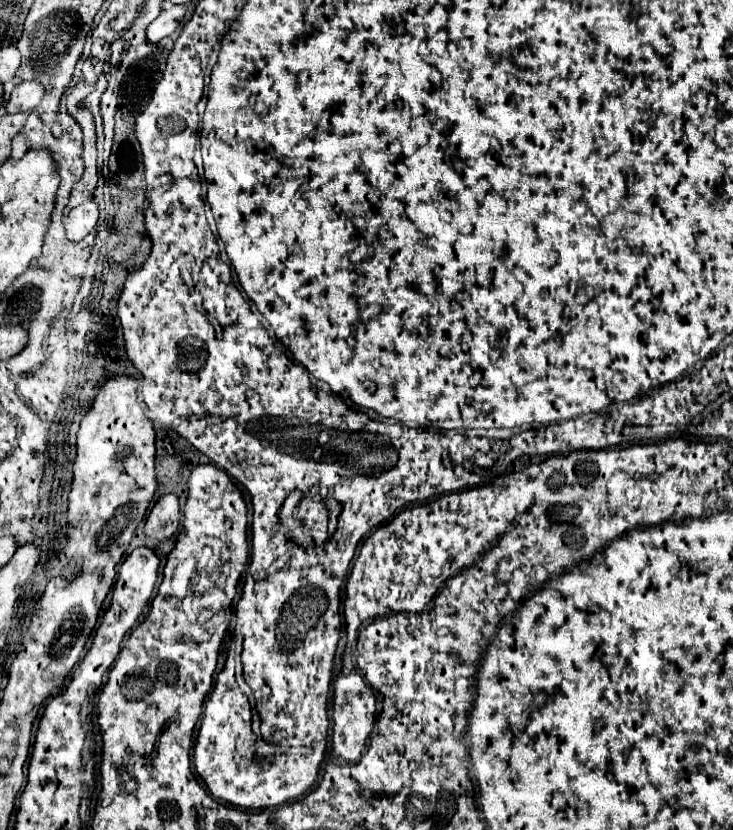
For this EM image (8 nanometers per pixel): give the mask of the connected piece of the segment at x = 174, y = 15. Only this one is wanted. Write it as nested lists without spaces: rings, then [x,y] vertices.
[[[168,6],[168,8],[164,8],[160,12],[160,16],[154,22],[150,22],[150,26],[146,28],[146,42],[156,44],[162,38],[174,34],[174,30],[180,26],[180,22],[184,18],[184,12],[186,12],[184,6]]]

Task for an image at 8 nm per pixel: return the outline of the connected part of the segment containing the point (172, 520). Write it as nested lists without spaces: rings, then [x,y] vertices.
[[[166,494],[166,496],[158,498],[158,502],[148,512],[146,524],[144,524],[144,534],[154,540],[166,540],[178,530],[178,524],[180,524],[178,496]]]

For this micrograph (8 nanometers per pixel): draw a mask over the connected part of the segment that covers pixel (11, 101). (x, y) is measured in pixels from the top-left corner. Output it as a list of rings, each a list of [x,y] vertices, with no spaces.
[[[20,82],[10,98],[4,102],[4,108],[8,114],[16,114],[16,112],[30,112],[34,110],[34,106],[38,106],[42,98],[42,86],[38,82]]]

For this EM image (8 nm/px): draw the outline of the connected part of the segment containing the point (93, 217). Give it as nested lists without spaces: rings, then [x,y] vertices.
[[[84,202],[64,218],[66,238],[72,242],[80,242],[94,226],[98,224],[98,208],[94,202]]]

